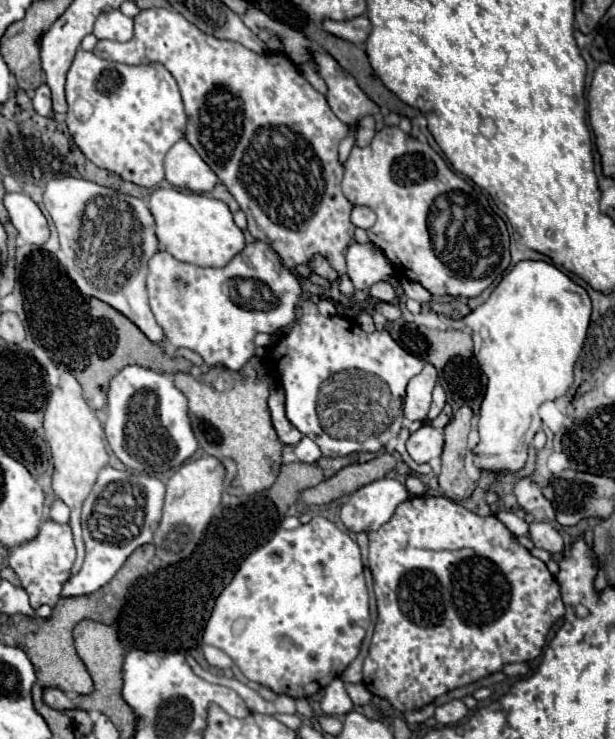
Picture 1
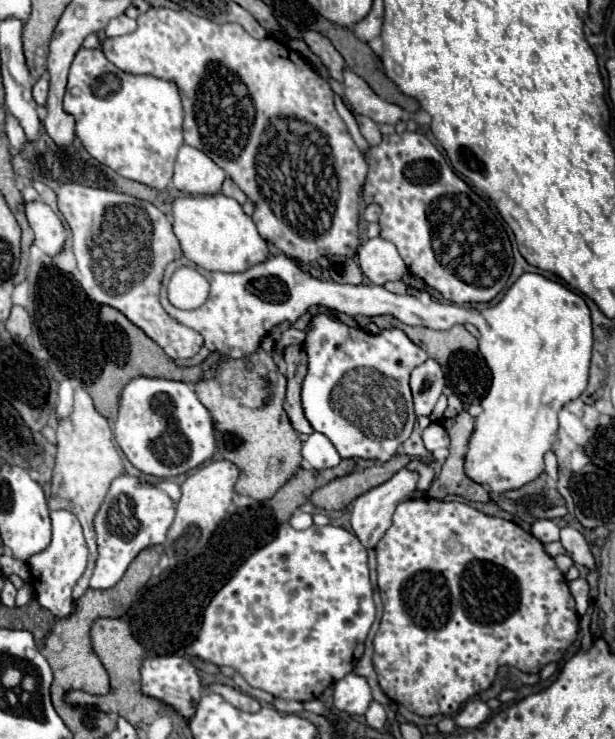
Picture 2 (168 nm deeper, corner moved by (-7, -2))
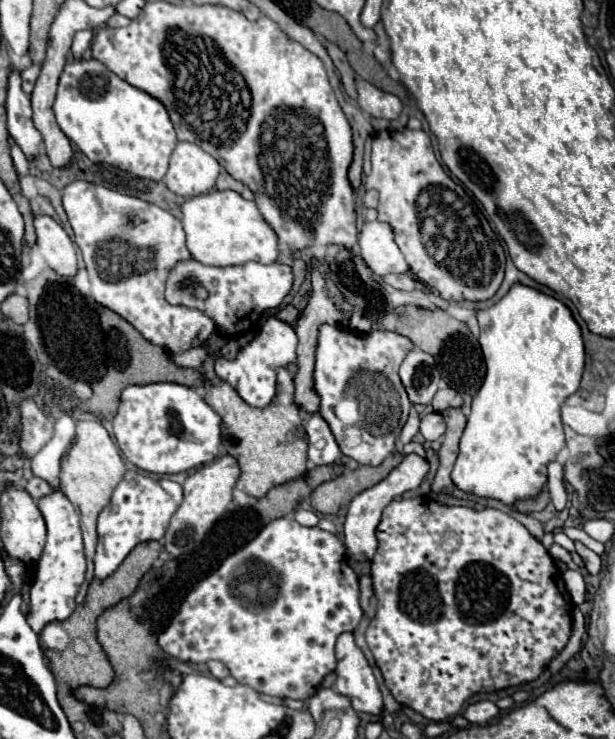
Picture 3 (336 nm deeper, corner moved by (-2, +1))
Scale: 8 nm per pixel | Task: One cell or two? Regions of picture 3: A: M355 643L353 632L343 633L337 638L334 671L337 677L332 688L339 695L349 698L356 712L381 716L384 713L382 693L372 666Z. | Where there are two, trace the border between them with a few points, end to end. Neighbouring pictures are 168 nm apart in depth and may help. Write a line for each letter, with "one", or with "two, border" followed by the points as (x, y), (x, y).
A: one

